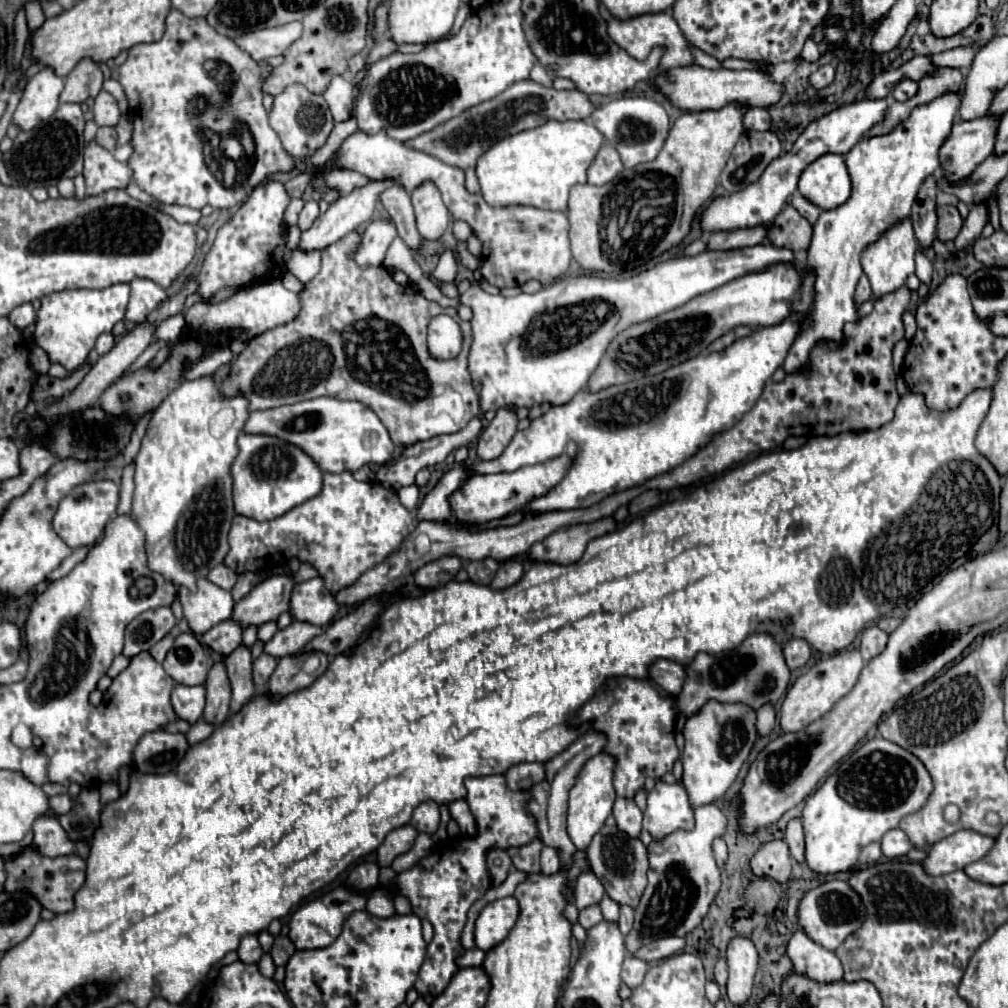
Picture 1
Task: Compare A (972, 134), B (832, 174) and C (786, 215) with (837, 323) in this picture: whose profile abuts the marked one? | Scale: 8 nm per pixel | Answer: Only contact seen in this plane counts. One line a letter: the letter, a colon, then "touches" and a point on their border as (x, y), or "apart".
A: touches (944, 142)
B: touches (851, 187)
C: touches (810, 239)

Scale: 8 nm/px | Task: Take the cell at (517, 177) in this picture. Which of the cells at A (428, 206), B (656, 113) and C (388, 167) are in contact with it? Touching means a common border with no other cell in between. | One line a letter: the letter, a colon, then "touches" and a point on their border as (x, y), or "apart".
A: apart
B: touches (598, 130)
C: touches (520, 204)

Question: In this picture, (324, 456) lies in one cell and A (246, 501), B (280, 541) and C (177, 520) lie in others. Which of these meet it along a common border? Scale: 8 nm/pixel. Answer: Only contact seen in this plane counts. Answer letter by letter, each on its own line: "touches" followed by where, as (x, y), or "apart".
A: touches (289, 443)
B: touches (338, 472)
C: touches (245, 422)

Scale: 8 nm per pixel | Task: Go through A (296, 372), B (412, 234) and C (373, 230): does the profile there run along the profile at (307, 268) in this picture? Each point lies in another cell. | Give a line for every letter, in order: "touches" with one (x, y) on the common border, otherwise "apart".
A: touches (318, 271)
B: apart
C: apart

